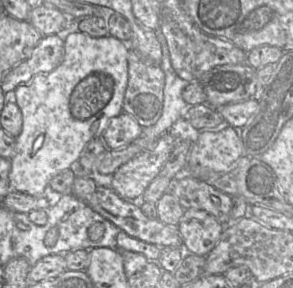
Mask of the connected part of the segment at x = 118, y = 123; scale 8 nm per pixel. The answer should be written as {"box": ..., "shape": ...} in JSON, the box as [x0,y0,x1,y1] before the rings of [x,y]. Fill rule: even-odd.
{"box":[101,112,143,149],"shape":[[[122,112],[113,117],[104,129],[101,140],[106,149],[123,148],[137,139],[143,128],[129,114]]]}

